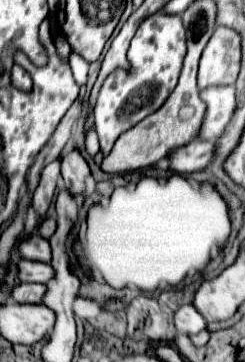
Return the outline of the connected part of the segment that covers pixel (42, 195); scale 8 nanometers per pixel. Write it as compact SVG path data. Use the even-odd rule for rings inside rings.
M52 161L50 165L44 167L42 171L42 177L40 177L40 185L34 193L34 201L32 201L32 207L38 215L38 219L44 219L46 213L48 213L48 207L50 207L50 199L54 197L56 193L56 183L58 183L58 175L60 175L60 167L56 167L56 161Z

